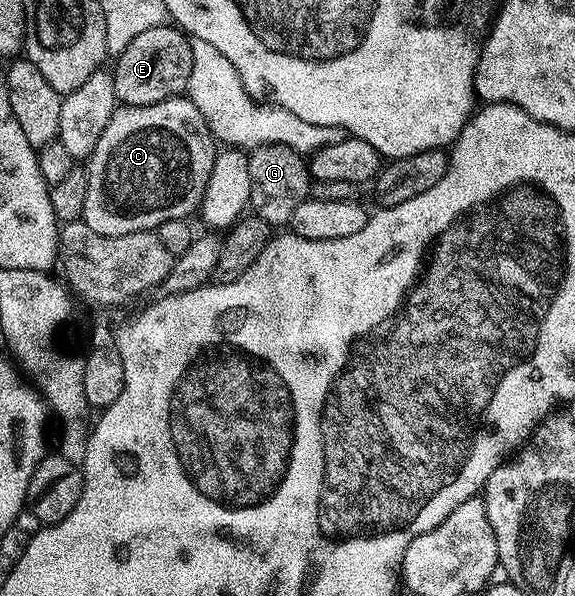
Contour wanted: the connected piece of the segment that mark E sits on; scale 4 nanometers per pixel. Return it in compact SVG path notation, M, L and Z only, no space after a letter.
M152 25L143 34L136 35L128 47L115 58L116 65L112 67L113 86L119 104L130 106L148 106L152 103L166 101L170 97L181 96L190 85L192 59L190 40L177 28L168 29L164 25Z

